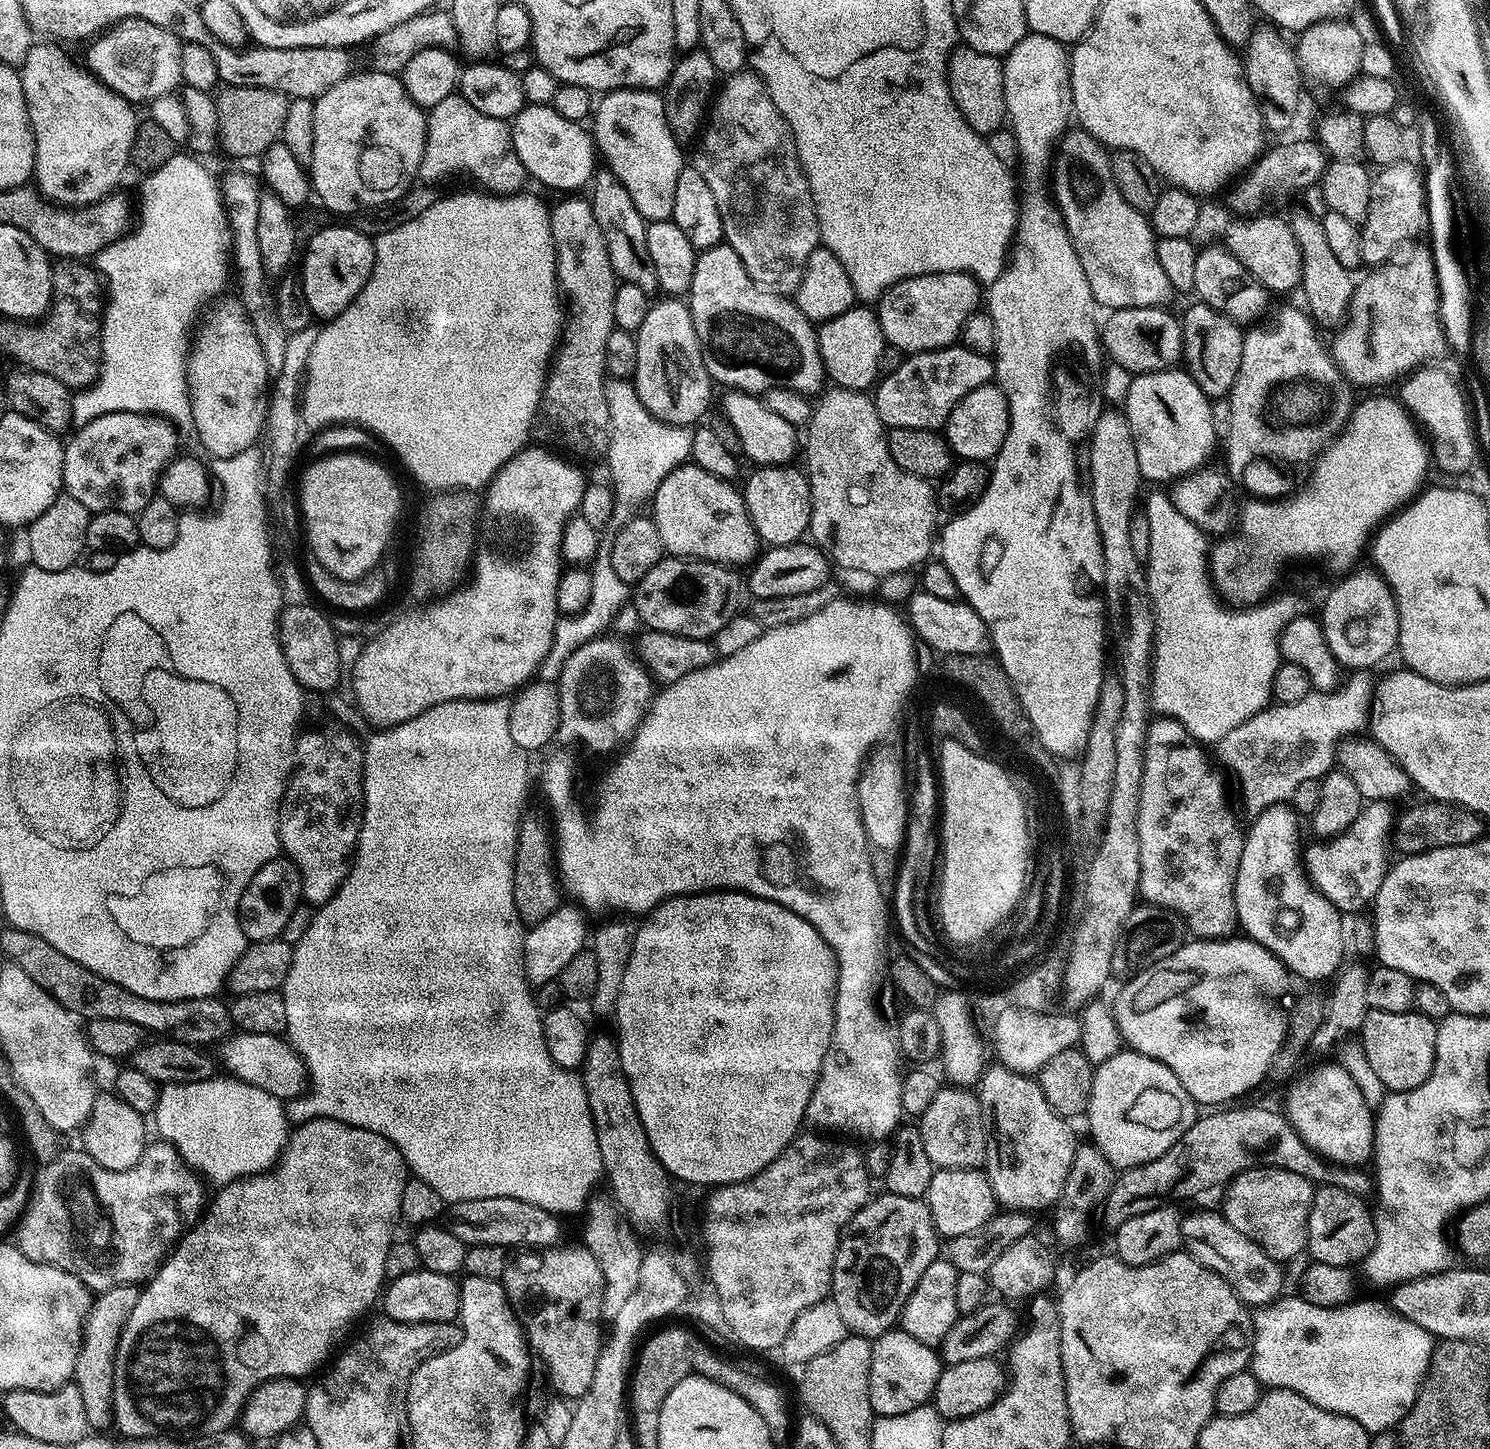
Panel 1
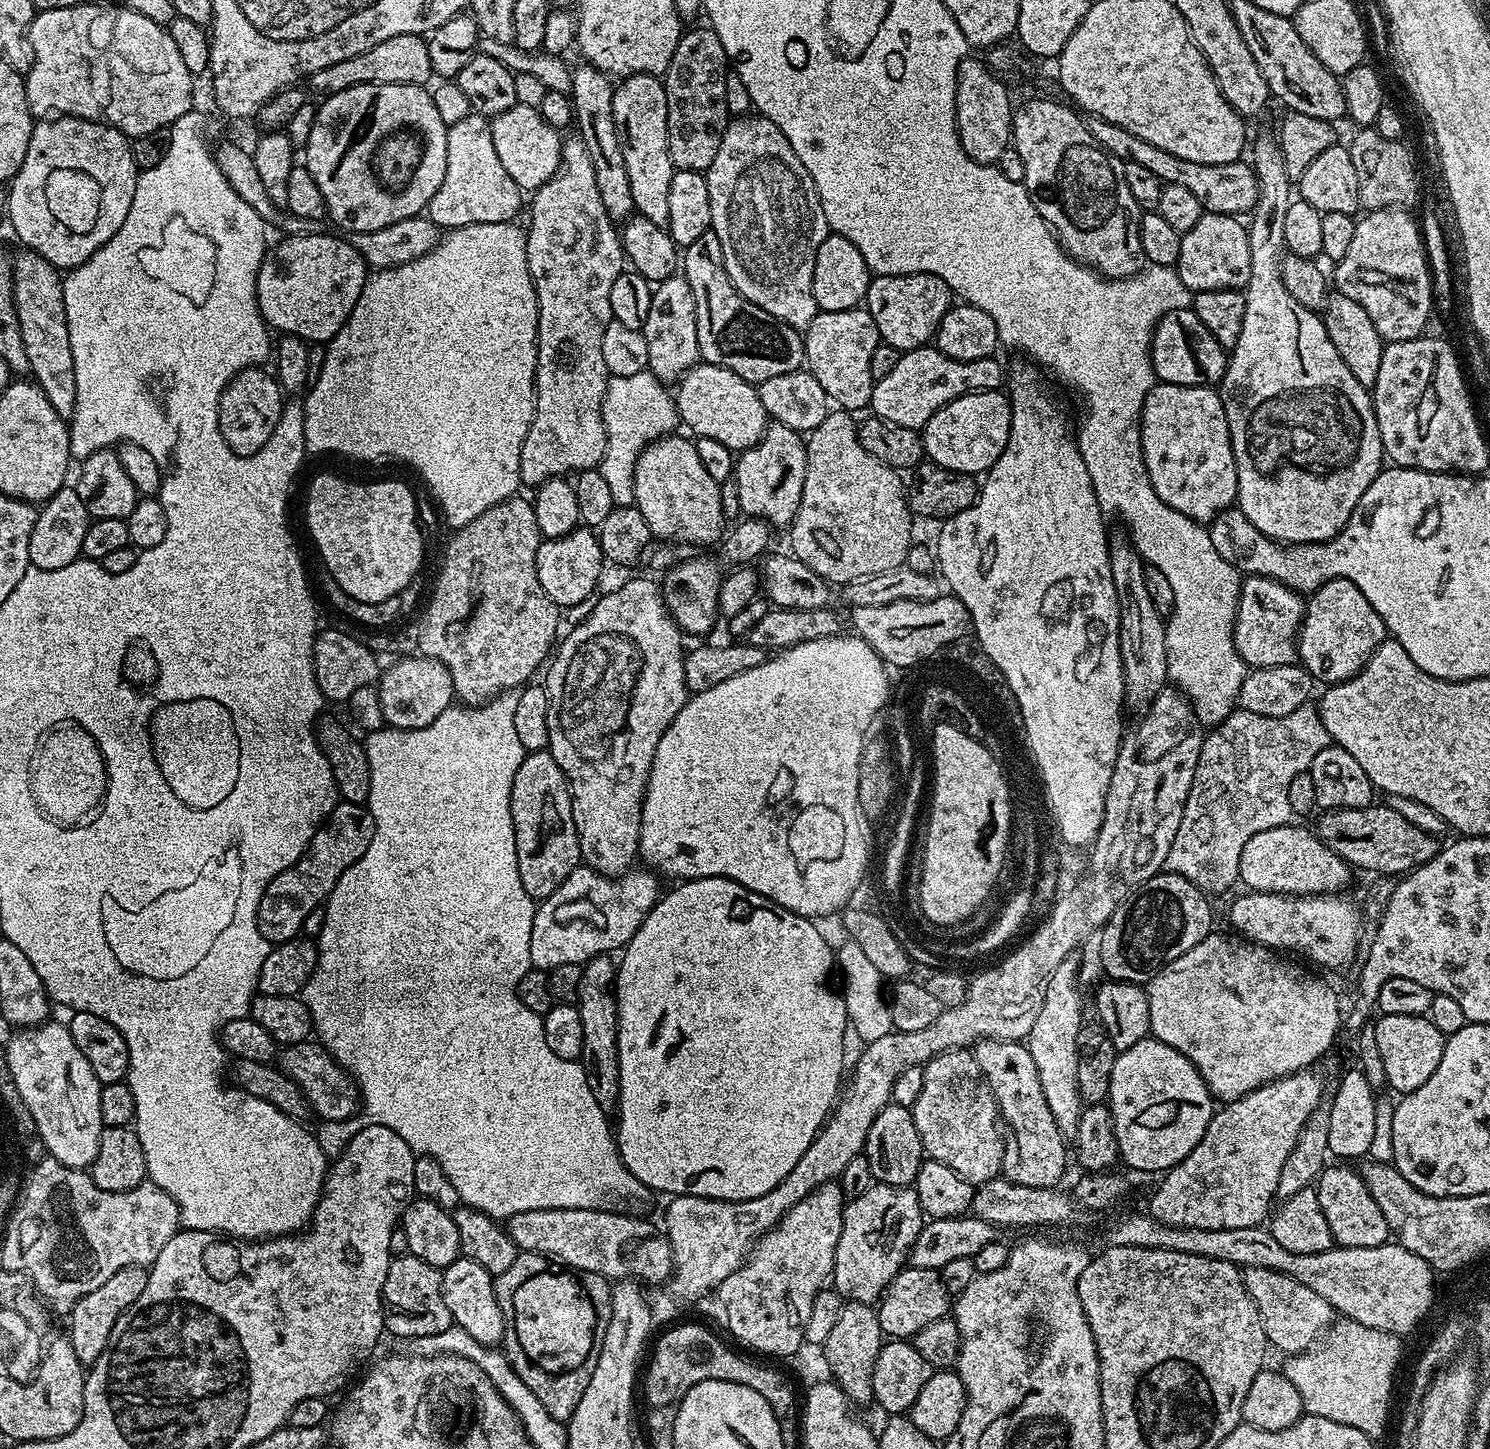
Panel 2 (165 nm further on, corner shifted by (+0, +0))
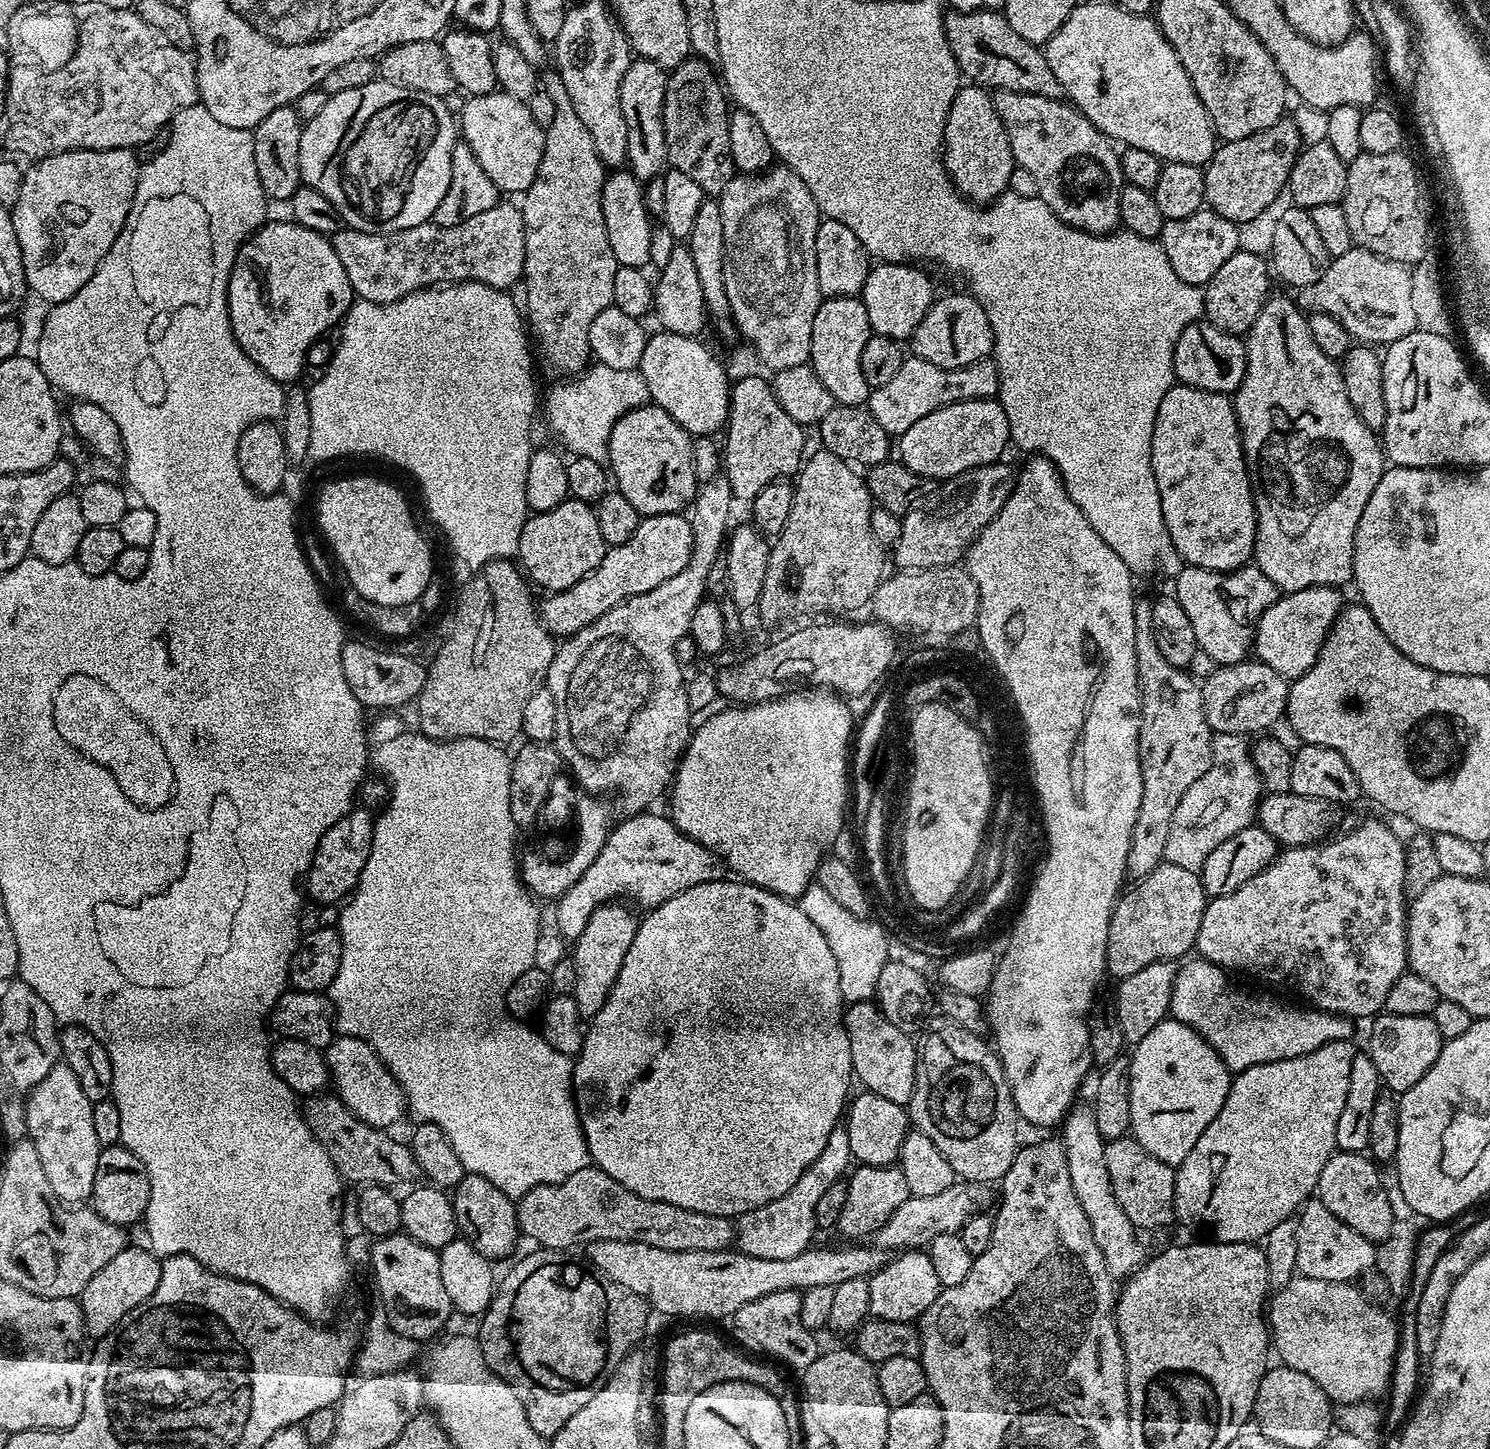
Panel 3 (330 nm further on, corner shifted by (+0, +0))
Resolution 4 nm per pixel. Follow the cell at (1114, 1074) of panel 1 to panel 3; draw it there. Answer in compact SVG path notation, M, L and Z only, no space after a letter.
M1166 1018L1142 1038L1131 1049L1128 1062L1130 1074L1130 1118L1131 1135L1154 1158L1162 1158L1162 1162L1179 1166L1194 1150L1194 1142L1202 1138L1202 1130L1218 1118L1218 1110L1222 1110L1222 1102L1226 1102L1226 1094L1232 1085L1233 1073L1228 1071L1222 1058L1198 1033L1177 1020Z

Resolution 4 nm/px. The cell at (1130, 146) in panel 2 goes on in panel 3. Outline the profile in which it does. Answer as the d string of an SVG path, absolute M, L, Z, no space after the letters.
M953 9L945 13L944 29L961 75L978 83L975 85L996 92L1038 94L1051 100L1065 97L1064 87L1055 77L1043 49L1015 33L1001 11L962 12Z

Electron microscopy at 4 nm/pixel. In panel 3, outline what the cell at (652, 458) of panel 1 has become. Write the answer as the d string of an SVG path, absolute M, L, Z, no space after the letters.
M593 363L575 378L565 379L564 384L556 384L548 392L548 397L542 400L542 416L548 419L548 428L560 435L560 440L569 448L572 456L594 458L594 462L604 464L608 459L608 439L610 430L614 430L616 420L622 418L630 410L642 407L649 403L650 397L646 378L642 378L639 368L630 370L614 370L605 364Z

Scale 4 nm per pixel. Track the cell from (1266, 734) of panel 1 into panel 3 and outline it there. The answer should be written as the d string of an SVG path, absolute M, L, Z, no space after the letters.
M1218 732L1212 738L1212 765L1186 794L1182 794L1182 802L1178 802L1178 810L1174 810L1174 818L1170 822L1170 835L1166 837L1166 850L1164 851L1164 860L1174 866L1182 866L1186 870L1196 872L1210 858L1210 852L1226 838L1234 838L1238 830L1253 827L1254 821L1258 816L1258 805L1262 799L1262 793L1265 791L1263 780L1261 780L1256 764L1252 761L1250 744L1245 737L1235 736Z

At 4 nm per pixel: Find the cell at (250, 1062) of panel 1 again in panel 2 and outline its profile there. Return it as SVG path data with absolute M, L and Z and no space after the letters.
M306 1039L301 1044L287 1045L279 1053L278 1067L302 1090L302 1094L308 1100L309 1109L313 1113L317 1112L321 1121L350 1120L357 1115L358 1089L356 1081L325 1050L323 1044Z

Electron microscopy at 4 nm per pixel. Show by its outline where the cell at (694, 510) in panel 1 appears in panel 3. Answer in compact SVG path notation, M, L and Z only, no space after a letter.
M654 403L622 414L608 439L607 467L615 491L626 494L641 517L680 514L696 499L698 481L692 461L693 437Z

